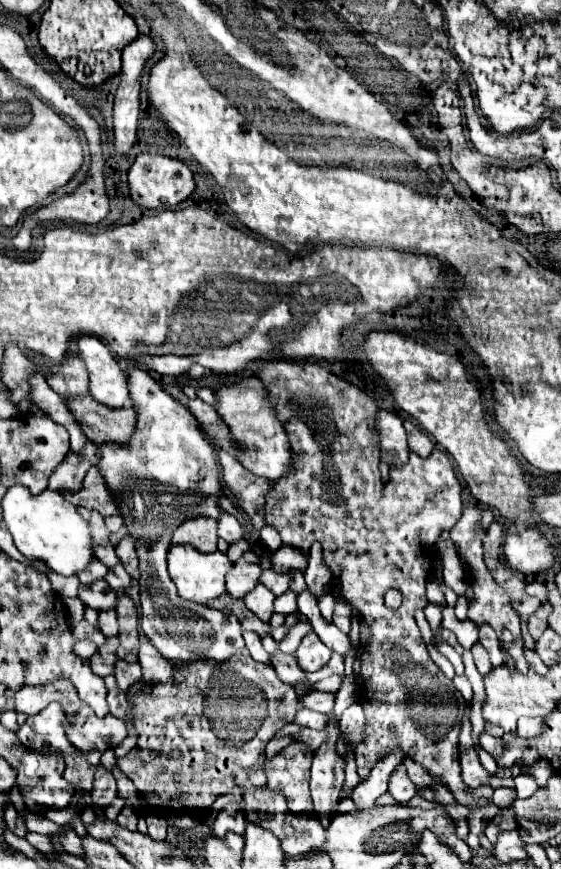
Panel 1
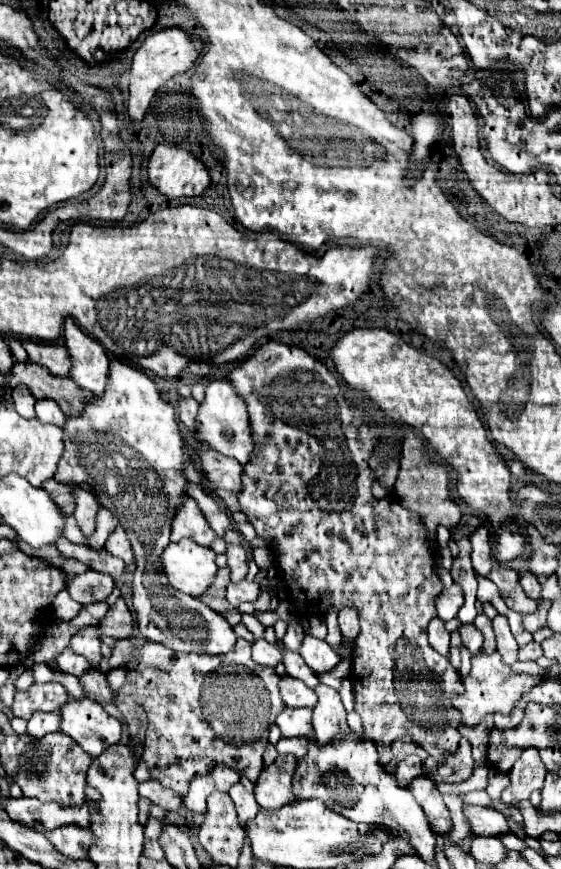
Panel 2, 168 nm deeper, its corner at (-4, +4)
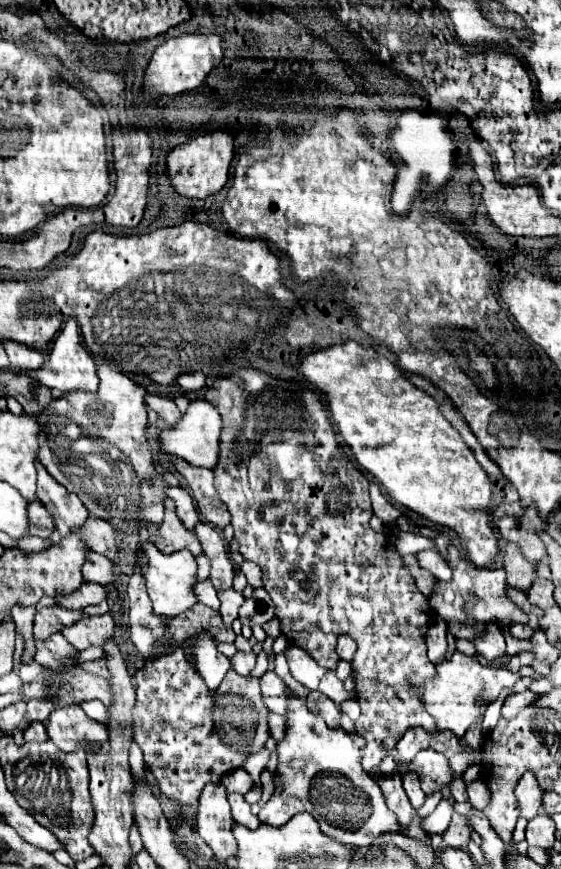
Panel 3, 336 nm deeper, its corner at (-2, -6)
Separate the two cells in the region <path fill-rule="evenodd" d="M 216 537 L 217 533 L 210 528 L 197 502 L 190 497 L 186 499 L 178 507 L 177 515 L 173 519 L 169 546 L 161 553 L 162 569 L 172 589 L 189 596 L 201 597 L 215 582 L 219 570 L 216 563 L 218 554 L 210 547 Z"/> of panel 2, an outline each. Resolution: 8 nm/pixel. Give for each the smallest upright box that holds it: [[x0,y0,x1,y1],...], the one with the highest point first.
[[170,498,217,547],[161,538,219,597]]

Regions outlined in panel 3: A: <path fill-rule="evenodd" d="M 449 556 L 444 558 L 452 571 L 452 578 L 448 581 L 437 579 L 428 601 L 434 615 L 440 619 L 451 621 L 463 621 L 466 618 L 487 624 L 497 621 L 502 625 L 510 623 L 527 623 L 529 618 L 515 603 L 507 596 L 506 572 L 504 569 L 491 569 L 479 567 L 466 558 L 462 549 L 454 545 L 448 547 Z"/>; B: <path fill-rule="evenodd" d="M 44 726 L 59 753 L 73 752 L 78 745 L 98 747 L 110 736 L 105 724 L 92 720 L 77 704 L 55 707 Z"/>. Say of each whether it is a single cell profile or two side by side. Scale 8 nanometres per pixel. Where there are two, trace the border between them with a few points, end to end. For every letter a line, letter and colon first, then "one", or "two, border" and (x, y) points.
A: one
B: one

